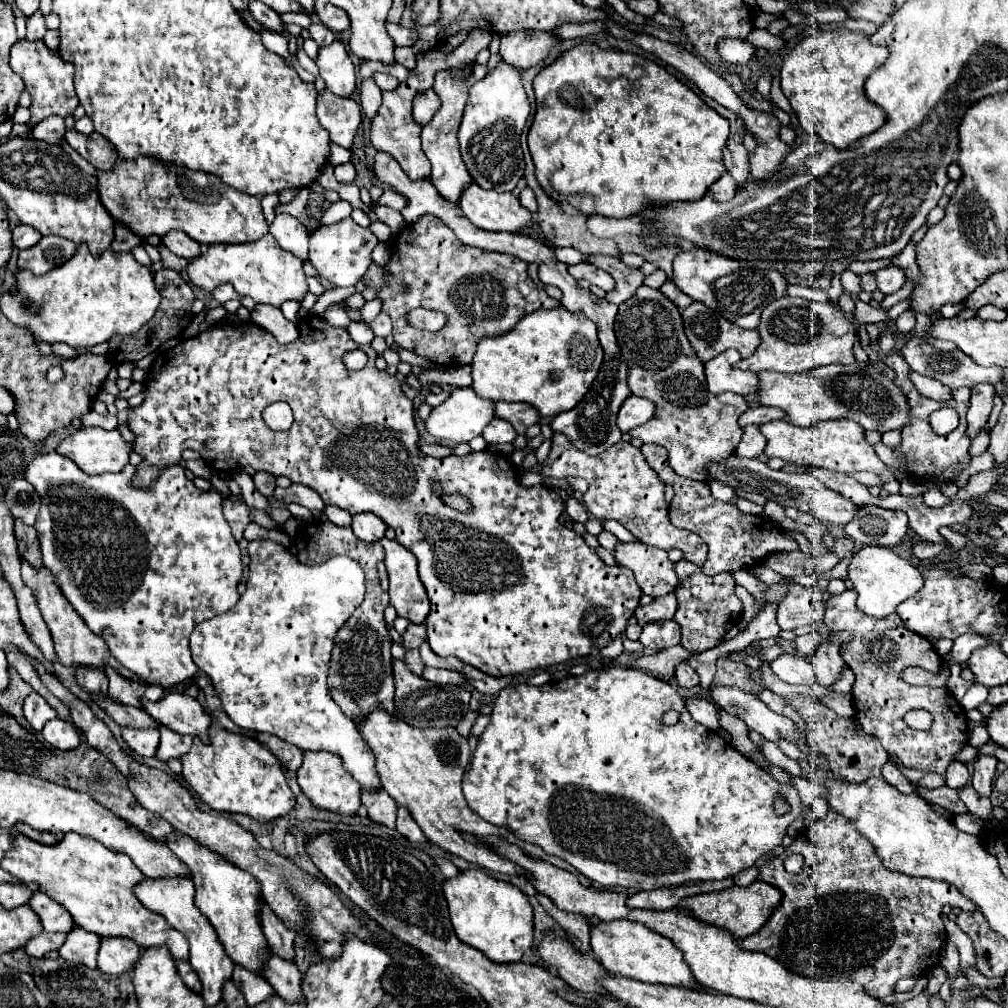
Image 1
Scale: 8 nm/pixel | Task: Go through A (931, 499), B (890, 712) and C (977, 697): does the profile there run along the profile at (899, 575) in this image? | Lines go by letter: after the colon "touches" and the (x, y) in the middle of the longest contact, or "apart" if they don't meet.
A: apart
B: touches (867, 614)
C: apart

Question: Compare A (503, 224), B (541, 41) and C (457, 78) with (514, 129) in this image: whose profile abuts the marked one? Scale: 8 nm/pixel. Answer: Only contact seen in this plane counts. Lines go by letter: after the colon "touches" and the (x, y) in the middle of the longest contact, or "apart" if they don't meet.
A: touches (490, 189)
B: touches (512, 65)
C: touches (459, 127)

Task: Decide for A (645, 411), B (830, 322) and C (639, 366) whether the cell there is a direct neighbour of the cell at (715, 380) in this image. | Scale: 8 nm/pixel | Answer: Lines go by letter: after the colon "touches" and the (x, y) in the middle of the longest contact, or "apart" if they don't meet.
A: apart
B: touches (743, 369)
C: touches (714, 393)

